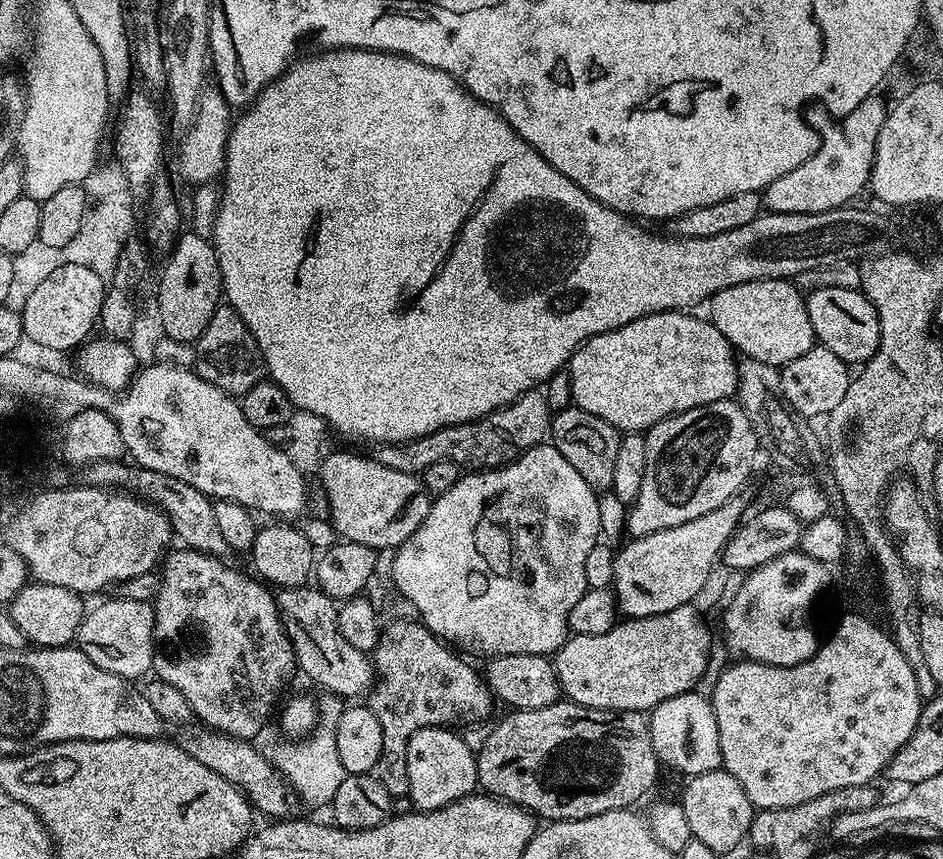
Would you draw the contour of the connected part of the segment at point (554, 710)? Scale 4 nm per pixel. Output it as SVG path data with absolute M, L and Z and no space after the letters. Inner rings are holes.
M561 698L538 710L512 710L507 714L478 748L478 784L487 795L517 804L541 821L581 820L631 809L635 800L642 799L655 786L656 775L662 771L650 734L649 717L643 712L609 712L606 708L587 708Z

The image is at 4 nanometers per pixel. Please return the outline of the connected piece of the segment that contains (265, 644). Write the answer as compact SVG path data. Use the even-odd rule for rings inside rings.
M191 550L179 551L173 551L163 561L161 589L154 599L156 653L152 672L155 679L170 682L170 686L175 686L186 697L193 717L201 725L239 740L255 741L255 736L267 726L272 711L273 716L277 711L284 687L298 672L296 655L280 621L275 595L271 591L268 593L269 589L259 579L224 564L228 562L221 557Z

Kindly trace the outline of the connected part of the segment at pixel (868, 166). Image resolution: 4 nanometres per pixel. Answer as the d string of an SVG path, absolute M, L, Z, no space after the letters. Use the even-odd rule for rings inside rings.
M880 94L862 98L862 102L839 121L840 132L834 133L832 140L825 139L802 166L790 170L790 174L782 174L782 178L764 188L763 207L778 214L818 214L851 205L855 201L852 199L869 187L878 134L886 122L888 109Z

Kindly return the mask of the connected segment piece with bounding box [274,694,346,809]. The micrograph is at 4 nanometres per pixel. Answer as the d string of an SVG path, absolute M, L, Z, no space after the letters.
M331 694L321 697L318 700L318 708L322 715L314 735L303 742L284 742L288 744L281 746L280 753L274 756L274 763L287 780L289 789L298 797L299 803L301 800L312 808L327 809L334 794L338 794L338 786L342 786L346 773L342 761L338 758L336 745L336 727L342 711L342 700L341 697Z

